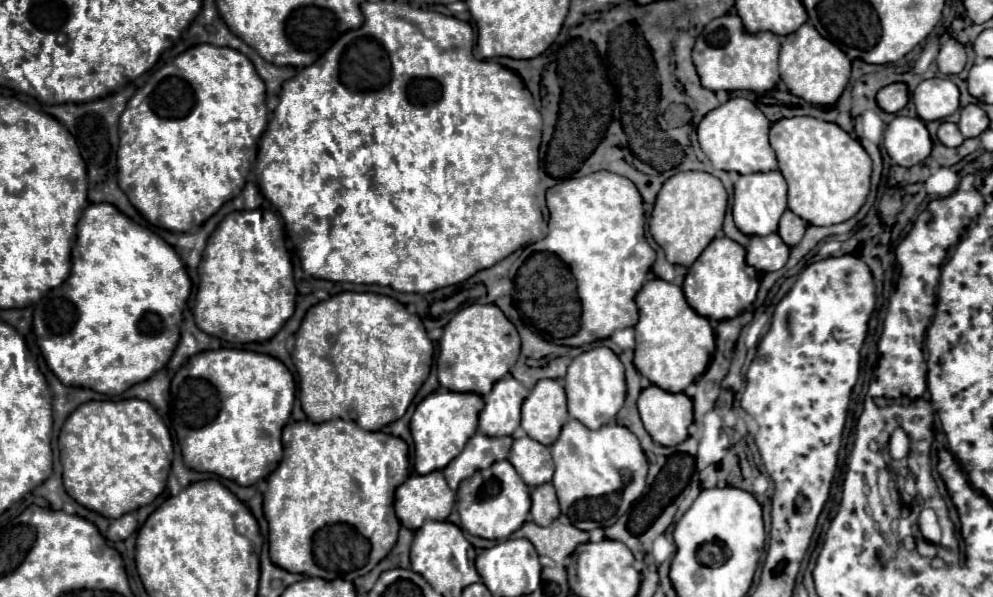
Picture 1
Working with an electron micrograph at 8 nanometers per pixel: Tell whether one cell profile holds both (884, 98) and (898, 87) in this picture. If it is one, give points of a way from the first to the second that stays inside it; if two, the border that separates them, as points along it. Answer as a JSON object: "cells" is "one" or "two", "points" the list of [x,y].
{"cells":"one","points":[[890,91]]}

